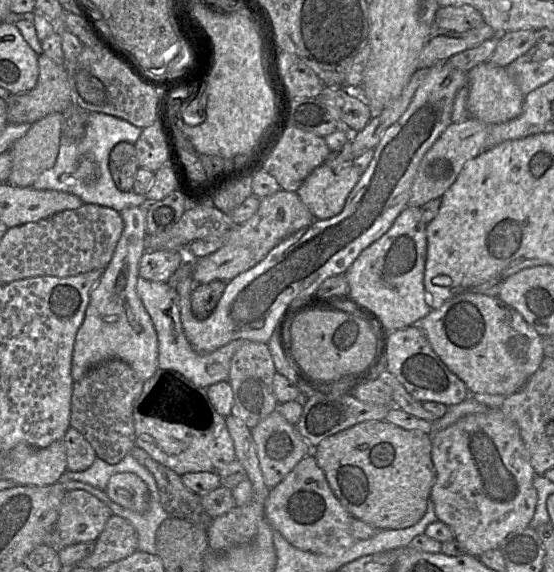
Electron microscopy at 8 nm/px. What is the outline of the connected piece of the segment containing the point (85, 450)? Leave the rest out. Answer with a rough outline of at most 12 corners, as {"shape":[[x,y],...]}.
{"shape":[[70,427],[63,441],[67,470],[83,472],[96,452],[79,431]]}

